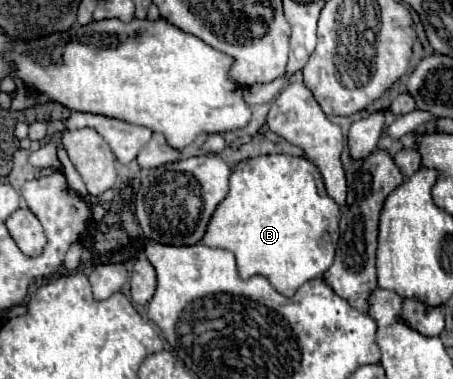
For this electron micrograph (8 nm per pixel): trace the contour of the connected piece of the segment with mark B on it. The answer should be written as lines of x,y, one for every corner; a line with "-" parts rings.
264,155
240,161
234,167
230,175
230,193
216,207
202,243
208,247
232,251
242,279
250,279
252,275
264,275
278,293
292,297
298,287
314,277
322,277
326,269
334,263
338,221
340,209
326,195
320,171
306,157

